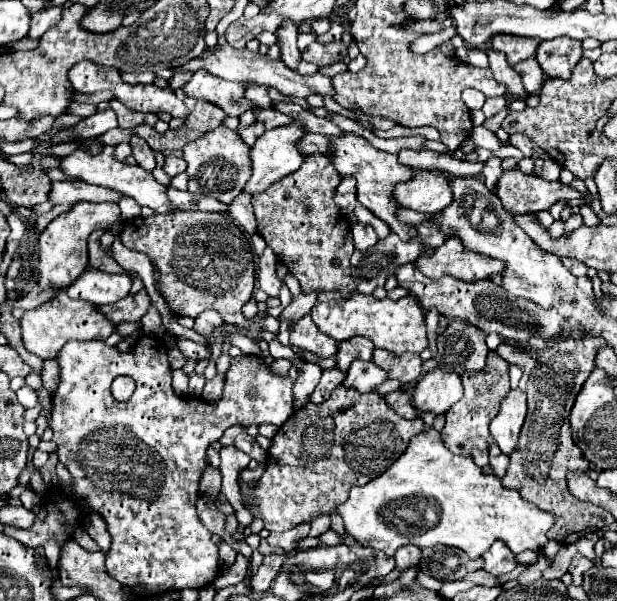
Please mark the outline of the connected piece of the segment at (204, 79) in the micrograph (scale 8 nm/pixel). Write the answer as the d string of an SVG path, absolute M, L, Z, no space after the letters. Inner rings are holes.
M206 70L194 72L190 82L184 86L184 92L188 96L218 104L228 116L240 116L242 112L246 112L246 108L252 106L250 102L246 102L244 88L240 84L226 82L222 78L218 80L216 76L210 76L210 72Z

